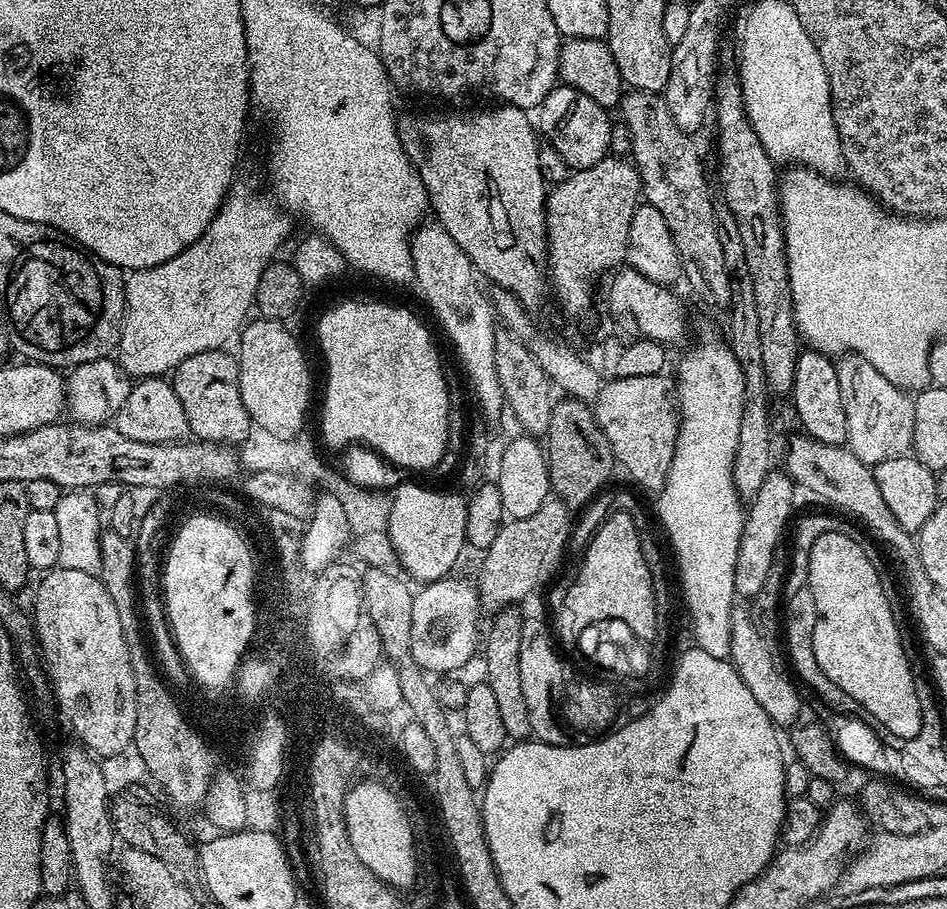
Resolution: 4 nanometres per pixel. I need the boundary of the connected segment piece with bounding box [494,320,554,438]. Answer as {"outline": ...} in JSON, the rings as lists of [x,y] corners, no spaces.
{"outline":[[[512,320],[506,322],[500,330],[495,330],[494,364],[497,367],[499,382],[502,383],[504,401],[507,409],[514,412],[515,418],[527,435],[540,438],[547,435],[550,414],[554,403],[554,386],[538,361],[524,346],[524,332],[518,332]]]}

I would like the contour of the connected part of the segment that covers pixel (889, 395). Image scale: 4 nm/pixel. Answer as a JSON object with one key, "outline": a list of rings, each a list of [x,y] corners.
{"outline":[[[845,354],[836,364],[842,406],[846,410],[846,444],[862,463],[875,466],[886,458],[907,456],[914,438],[914,400],[904,389],[882,378],[870,362],[859,354]]]}

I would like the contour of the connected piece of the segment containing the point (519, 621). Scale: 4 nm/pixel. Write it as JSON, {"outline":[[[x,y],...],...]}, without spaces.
{"outline":[[[509,606],[495,613],[496,618],[489,628],[487,625],[486,635],[482,640],[482,656],[484,652],[484,668],[488,671],[486,682],[490,690],[494,690],[508,740],[523,742],[532,736],[532,727],[530,709],[526,706],[526,697],[522,695],[522,674],[518,672],[518,654],[522,651],[522,626],[525,617],[519,616],[516,611],[515,607]]]}

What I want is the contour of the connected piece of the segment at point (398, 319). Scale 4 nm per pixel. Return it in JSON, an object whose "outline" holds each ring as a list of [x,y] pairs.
{"outline":[[[344,300],[336,304],[320,320],[316,328],[316,336],[320,339],[320,348],[324,351],[324,364],[328,367],[328,381],[324,384],[324,413],[320,416],[320,432],[330,447],[349,445],[367,445],[391,462],[397,469],[429,468],[435,469],[447,448],[447,416],[449,410],[450,384],[444,377],[444,368],[440,365],[440,356],[436,353],[436,344],[428,333],[428,328],[408,308],[399,308],[396,304],[383,304],[380,300]]]}

